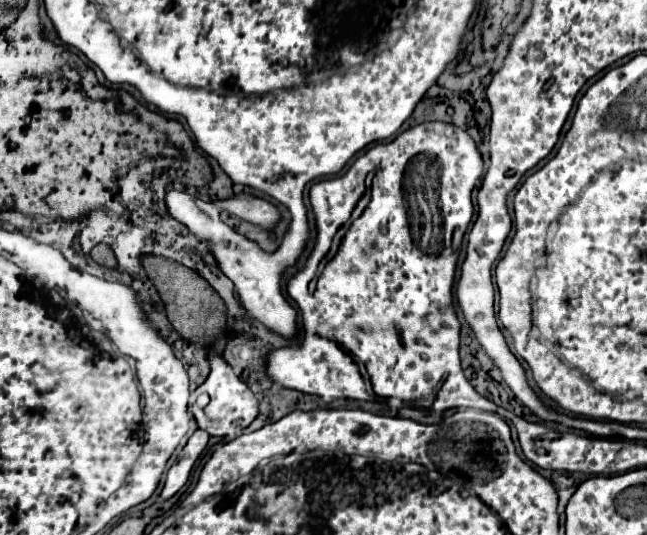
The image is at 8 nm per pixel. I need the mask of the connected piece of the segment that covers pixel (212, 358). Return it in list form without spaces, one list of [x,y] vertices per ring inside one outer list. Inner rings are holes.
[[[215,351],[207,353],[207,361],[209,361],[209,377],[205,379],[203,385],[199,385],[197,389],[190,394],[188,409],[193,413],[199,429],[217,435],[217,437],[237,437],[235,433],[243,431],[259,413],[257,409],[257,399],[251,393],[251,389],[233,373],[233,369],[229,367],[229,363],[217,355]]]

